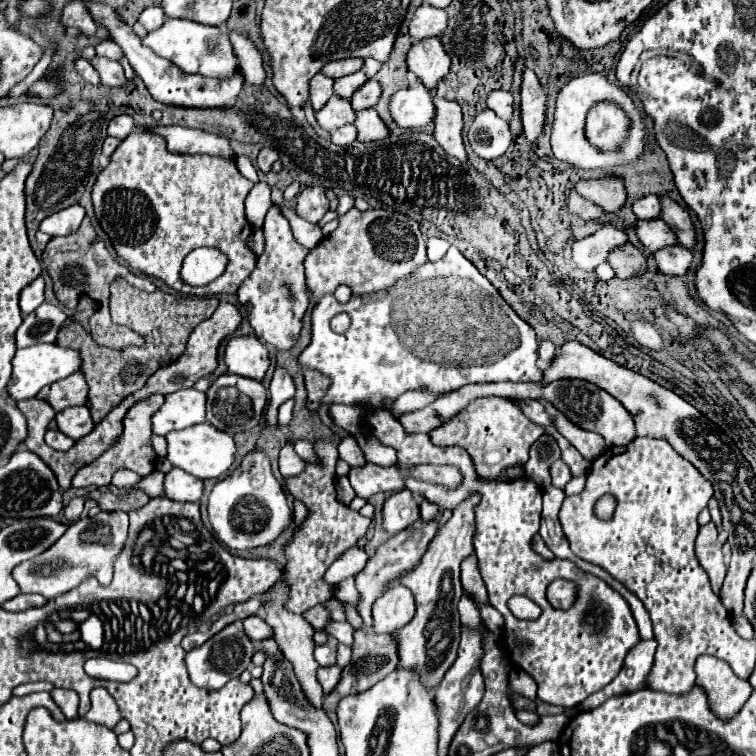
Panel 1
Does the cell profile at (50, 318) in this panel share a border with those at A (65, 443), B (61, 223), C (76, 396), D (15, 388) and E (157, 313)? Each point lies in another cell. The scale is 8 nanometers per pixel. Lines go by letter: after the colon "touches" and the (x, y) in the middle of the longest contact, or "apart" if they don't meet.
A: apart
B: apart
C: apart
D: touches (35, 344)
E: touches (59, 330)

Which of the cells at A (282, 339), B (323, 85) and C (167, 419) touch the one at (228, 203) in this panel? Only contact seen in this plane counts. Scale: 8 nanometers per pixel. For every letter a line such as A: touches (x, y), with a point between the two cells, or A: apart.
A: touches (249, 276)
B: apart
C: apart

